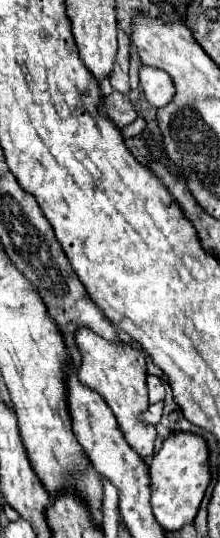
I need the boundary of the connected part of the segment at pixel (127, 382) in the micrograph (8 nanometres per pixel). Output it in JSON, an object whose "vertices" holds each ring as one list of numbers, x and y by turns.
{"vertices":[[81,328,75,336,79,352,83,356,83,364,77,372,77,378,83,386,95,390,111,408,111,412,115,414,129,446,141,456,147,458,153,454,153,442,155,442,157,432,153,425,143,424,141,412,147,410,149,400,147,400,147,368,145,368,145,358,143,354,129,346,129,344,113,344,103,340,101,336,89,332,87,328]]}

